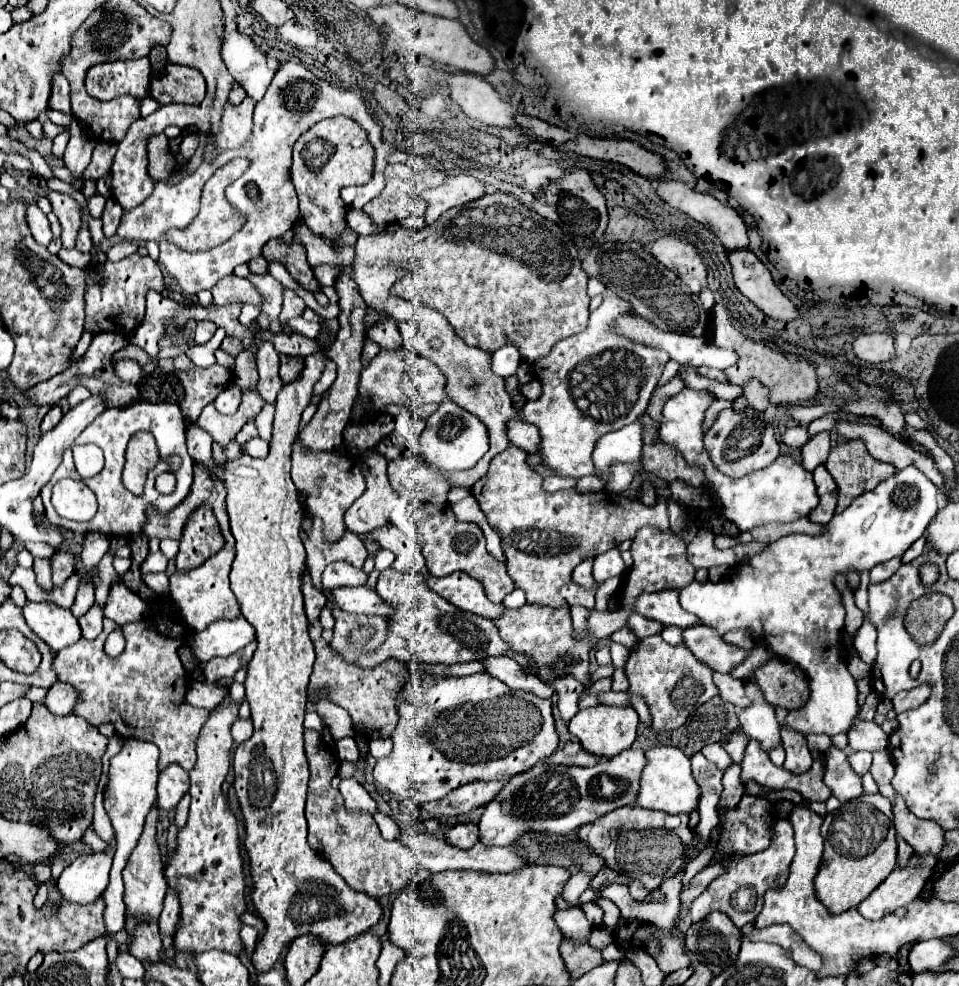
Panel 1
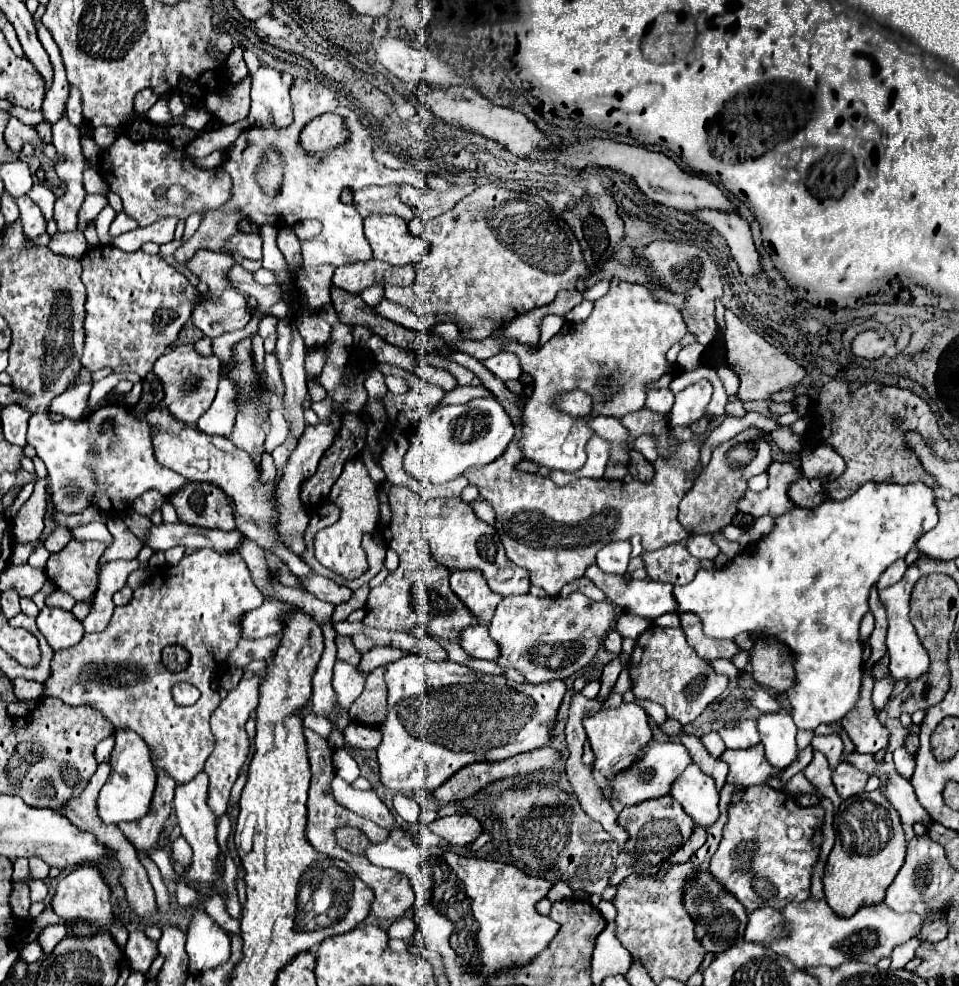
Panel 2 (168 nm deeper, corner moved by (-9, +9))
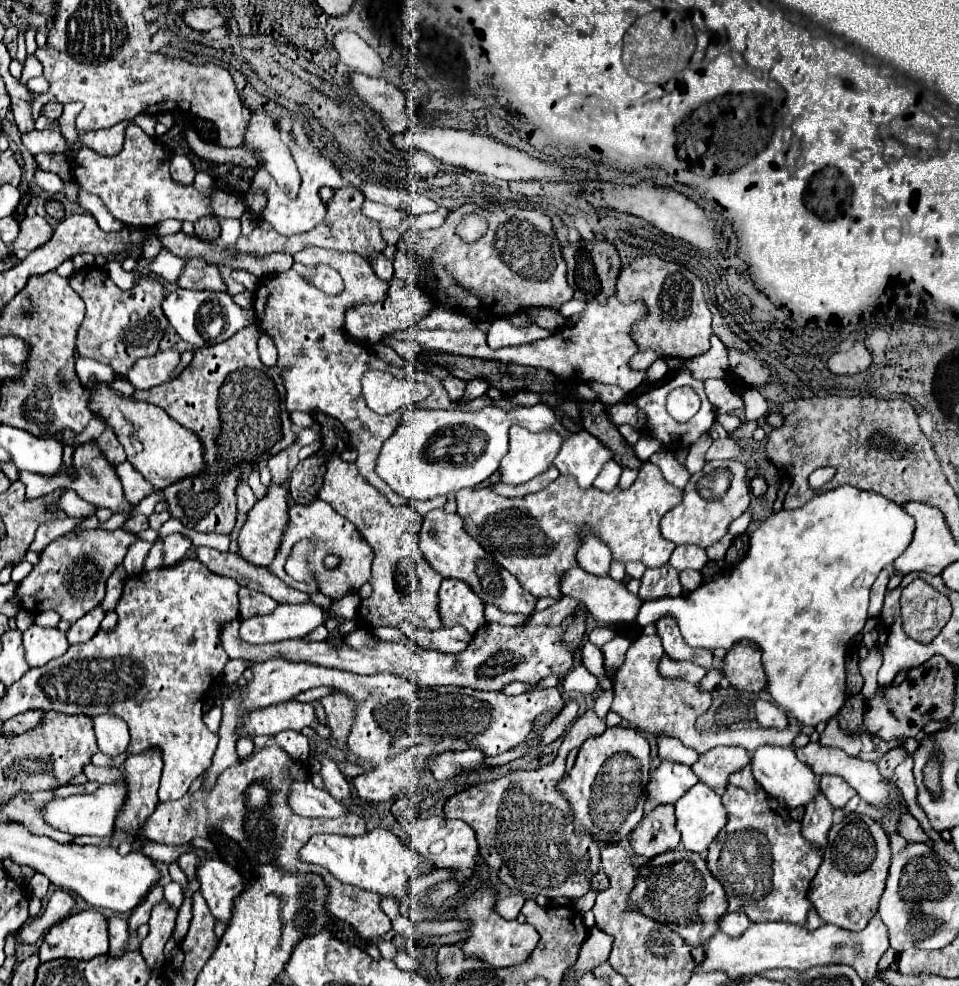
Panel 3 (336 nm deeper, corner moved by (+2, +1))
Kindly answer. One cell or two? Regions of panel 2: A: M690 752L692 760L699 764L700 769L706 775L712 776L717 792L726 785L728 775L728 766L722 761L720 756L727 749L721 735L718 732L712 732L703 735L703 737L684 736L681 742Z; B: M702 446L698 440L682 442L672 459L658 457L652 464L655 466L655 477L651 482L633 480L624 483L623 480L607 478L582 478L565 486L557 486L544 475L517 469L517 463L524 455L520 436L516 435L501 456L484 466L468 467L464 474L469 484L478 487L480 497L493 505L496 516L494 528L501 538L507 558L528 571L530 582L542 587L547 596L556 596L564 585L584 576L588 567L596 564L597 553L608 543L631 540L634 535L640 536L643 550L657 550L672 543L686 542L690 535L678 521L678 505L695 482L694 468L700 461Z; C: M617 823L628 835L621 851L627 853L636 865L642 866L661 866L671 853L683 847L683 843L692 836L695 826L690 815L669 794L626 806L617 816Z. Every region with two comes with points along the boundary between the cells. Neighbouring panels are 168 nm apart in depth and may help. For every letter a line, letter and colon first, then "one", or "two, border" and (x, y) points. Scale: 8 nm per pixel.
A: two, border (700, 737), (704, 748), (712, 756), (719, 758)
B: one
C: one

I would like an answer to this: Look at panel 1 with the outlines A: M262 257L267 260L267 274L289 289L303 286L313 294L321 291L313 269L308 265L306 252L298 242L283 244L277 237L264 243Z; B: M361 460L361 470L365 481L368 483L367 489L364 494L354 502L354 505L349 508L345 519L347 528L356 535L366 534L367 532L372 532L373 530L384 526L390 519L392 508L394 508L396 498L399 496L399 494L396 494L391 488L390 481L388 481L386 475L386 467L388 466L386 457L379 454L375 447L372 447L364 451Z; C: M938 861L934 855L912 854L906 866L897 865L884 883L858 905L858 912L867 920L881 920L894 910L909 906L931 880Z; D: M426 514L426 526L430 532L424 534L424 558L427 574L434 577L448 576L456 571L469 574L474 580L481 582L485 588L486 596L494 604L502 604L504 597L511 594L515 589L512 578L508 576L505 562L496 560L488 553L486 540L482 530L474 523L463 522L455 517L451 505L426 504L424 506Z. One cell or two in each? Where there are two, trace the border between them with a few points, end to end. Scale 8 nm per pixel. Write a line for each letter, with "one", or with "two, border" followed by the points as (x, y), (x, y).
A: two, border (267, 261), (279, 261), (297, 284)
B: one
C: one
D: one

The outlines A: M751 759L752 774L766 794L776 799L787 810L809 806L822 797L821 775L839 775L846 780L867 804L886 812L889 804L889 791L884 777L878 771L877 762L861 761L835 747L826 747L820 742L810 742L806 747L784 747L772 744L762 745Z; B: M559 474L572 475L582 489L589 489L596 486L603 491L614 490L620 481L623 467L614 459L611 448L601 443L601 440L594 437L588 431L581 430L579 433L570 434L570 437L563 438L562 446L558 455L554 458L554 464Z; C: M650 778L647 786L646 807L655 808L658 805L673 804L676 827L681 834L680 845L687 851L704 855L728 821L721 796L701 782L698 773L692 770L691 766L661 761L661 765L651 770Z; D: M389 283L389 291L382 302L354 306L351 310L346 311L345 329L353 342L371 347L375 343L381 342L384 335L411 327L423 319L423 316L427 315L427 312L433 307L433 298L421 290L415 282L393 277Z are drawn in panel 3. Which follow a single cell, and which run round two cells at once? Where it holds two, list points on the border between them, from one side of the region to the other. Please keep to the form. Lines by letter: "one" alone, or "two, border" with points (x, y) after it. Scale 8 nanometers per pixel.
A: two, border (791, 747), (795, 757), (819, 777)
B: two, border (613, 458), (601, 467), (592, 483), (593, 485)
C: two, border (700, 782), (698, 781), (694, 784), (673, 804)
D: one

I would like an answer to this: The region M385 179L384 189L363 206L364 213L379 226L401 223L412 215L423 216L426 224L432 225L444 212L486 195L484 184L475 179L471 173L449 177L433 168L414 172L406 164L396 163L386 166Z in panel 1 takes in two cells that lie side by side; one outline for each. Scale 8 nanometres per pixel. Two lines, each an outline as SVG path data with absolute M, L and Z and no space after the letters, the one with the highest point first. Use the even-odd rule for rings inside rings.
M390 164L386 166L385 171L386 186L384 186L384 189L381 190L376 198L373 198L363 206L363 211L379 226L401 223L412 215L424 217L427 203L417 199L417 195L423 192L423 190L441 186L446 178L447 175L445 173L436 171L433 168L426 168L422 172L414 172L406 164Z
M471 173L447 176L441 186L423 190L417 199L427 203L424 217L427 225L432 225L444 212L473 202L486 195L484 184Z

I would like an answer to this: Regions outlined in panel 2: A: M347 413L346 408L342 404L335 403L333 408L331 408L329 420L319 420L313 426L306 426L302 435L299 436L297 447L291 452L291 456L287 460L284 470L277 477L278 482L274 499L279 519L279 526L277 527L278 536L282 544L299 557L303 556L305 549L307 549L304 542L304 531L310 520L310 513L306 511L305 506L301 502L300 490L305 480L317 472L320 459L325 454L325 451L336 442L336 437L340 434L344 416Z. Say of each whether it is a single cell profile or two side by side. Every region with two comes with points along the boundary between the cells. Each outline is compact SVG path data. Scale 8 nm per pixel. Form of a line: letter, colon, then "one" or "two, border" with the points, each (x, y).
A: one

